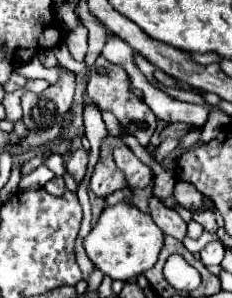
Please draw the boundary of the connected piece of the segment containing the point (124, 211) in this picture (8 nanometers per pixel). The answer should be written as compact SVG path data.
M117 203L103 209L97 225L83 239L83 247L87 257L97 269L103 271L103 275L119 281L131 281L157 263L159 251L163 247L163 237L165 235L159 231L149 215L141 213L129 203Z

